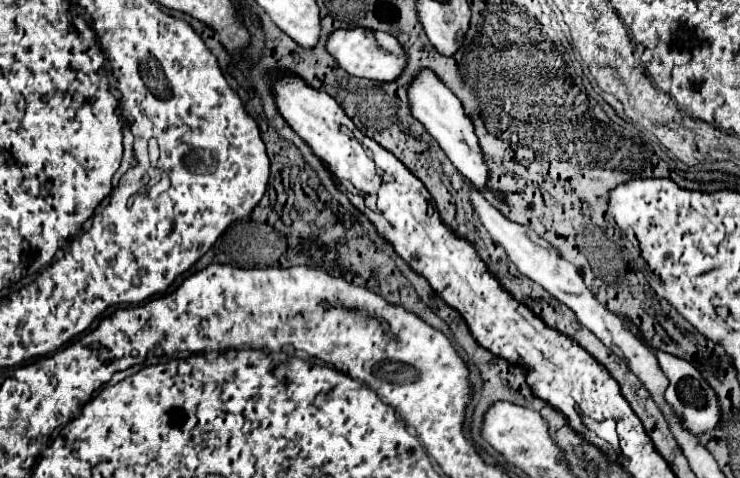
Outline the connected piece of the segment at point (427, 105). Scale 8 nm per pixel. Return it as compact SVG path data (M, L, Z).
M423 69L409 87L409 103L411 113L425 125L425 129L435 137L453 165L461 171L461 175L479 191L489 189L489 167L485 163L485 155L479 147L479 139L473 129L473 121L463 111L461 101L437 79L437 75L429 69Z

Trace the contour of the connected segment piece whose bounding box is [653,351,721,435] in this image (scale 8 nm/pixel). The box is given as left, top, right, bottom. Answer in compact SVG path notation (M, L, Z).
M653 351L659 359L659 365L663 369L663 373L667 375L669 379L669 387L665 391L665 401L673 405L673 409L677 413L683 415L685 419L685 427L695 433L695 435L701 435L703 431L709 431L713 427L719 425L719 419L721 419L721 411L719 411L719 403L717 403L717 395L715 391L709 387L709 383L703 379L703 375L691 365L691 363L685 363L683 359L679 357L673 357L669 353L663 353L663 351Z

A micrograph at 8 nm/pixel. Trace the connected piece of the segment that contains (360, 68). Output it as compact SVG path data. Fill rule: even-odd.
M339 29L327 39L327 49L349 75L373 79L379 83L391 83L399 79L407 67L407 53L403 45L393 35L383 31L371 31L371 29L341 31Z

